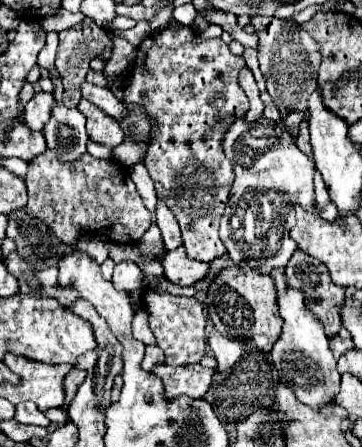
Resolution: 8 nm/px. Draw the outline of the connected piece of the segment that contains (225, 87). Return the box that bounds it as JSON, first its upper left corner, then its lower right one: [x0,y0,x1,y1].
[123,19,249,263]

